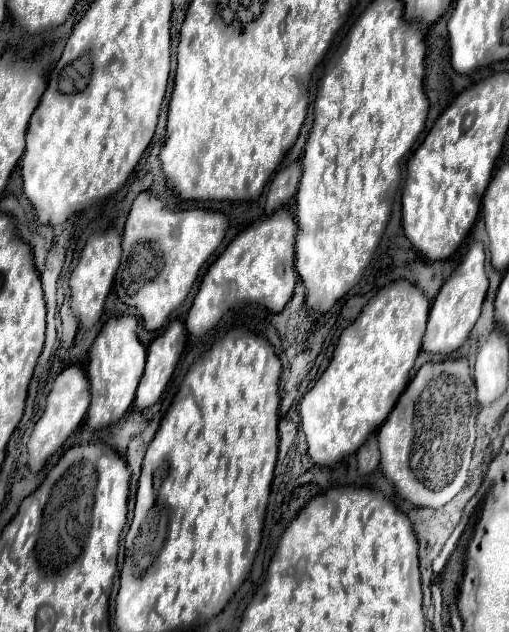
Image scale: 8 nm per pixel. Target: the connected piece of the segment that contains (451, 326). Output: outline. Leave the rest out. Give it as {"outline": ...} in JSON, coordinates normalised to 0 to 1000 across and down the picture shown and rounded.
{"outline":[[[931,384],[919,394],[919,400],[912,403],[900,426],[868,451],[857,476],[849,479],[845,502],[841,502],[841,521],[837,521],[837,530],[829,540],[829,552],[841,559],[880,562],[880,559],[896,555],[900,549],[908,549],[912,540],[919,536],[931,511],[943,502],[955,457],[959,457],[959,438],[951,429],[951,391],[947,391],[947,384]]]}

